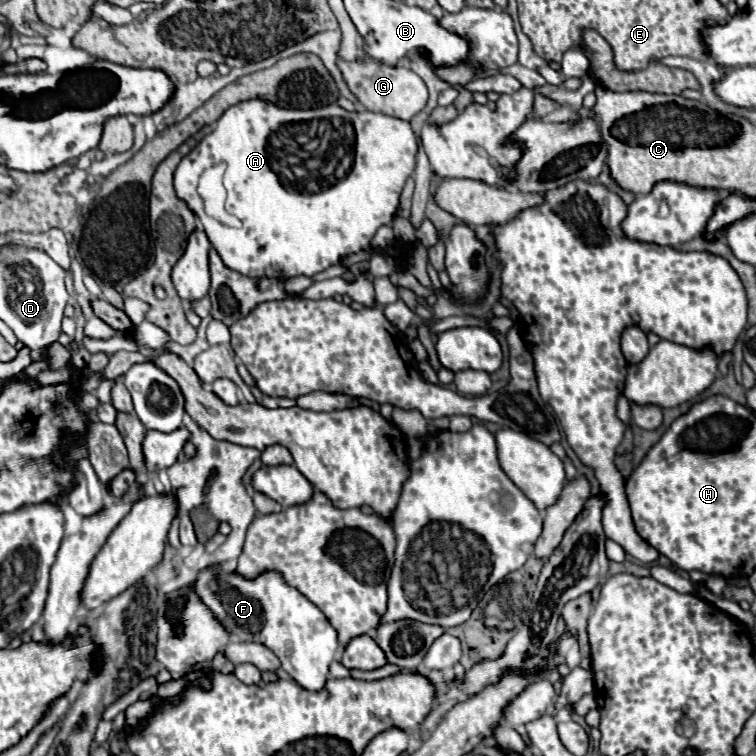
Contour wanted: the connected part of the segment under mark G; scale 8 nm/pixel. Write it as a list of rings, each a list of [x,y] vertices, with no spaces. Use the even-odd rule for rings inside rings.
[[[338,62],[340,74],[346,82],[346,86],[350,88],[350,92],[358,98],[358,102],[370,110],[370,112],[382,112],[394,118],[402,118],[402,120],[410,120],[412,116],[416,116],[428,100],[428,90],[426,84],[422,82],[422,78],[418,74],[414,74],[410,68],[406,66],[386,66],[386,64],[378,64],[378,62]]]

